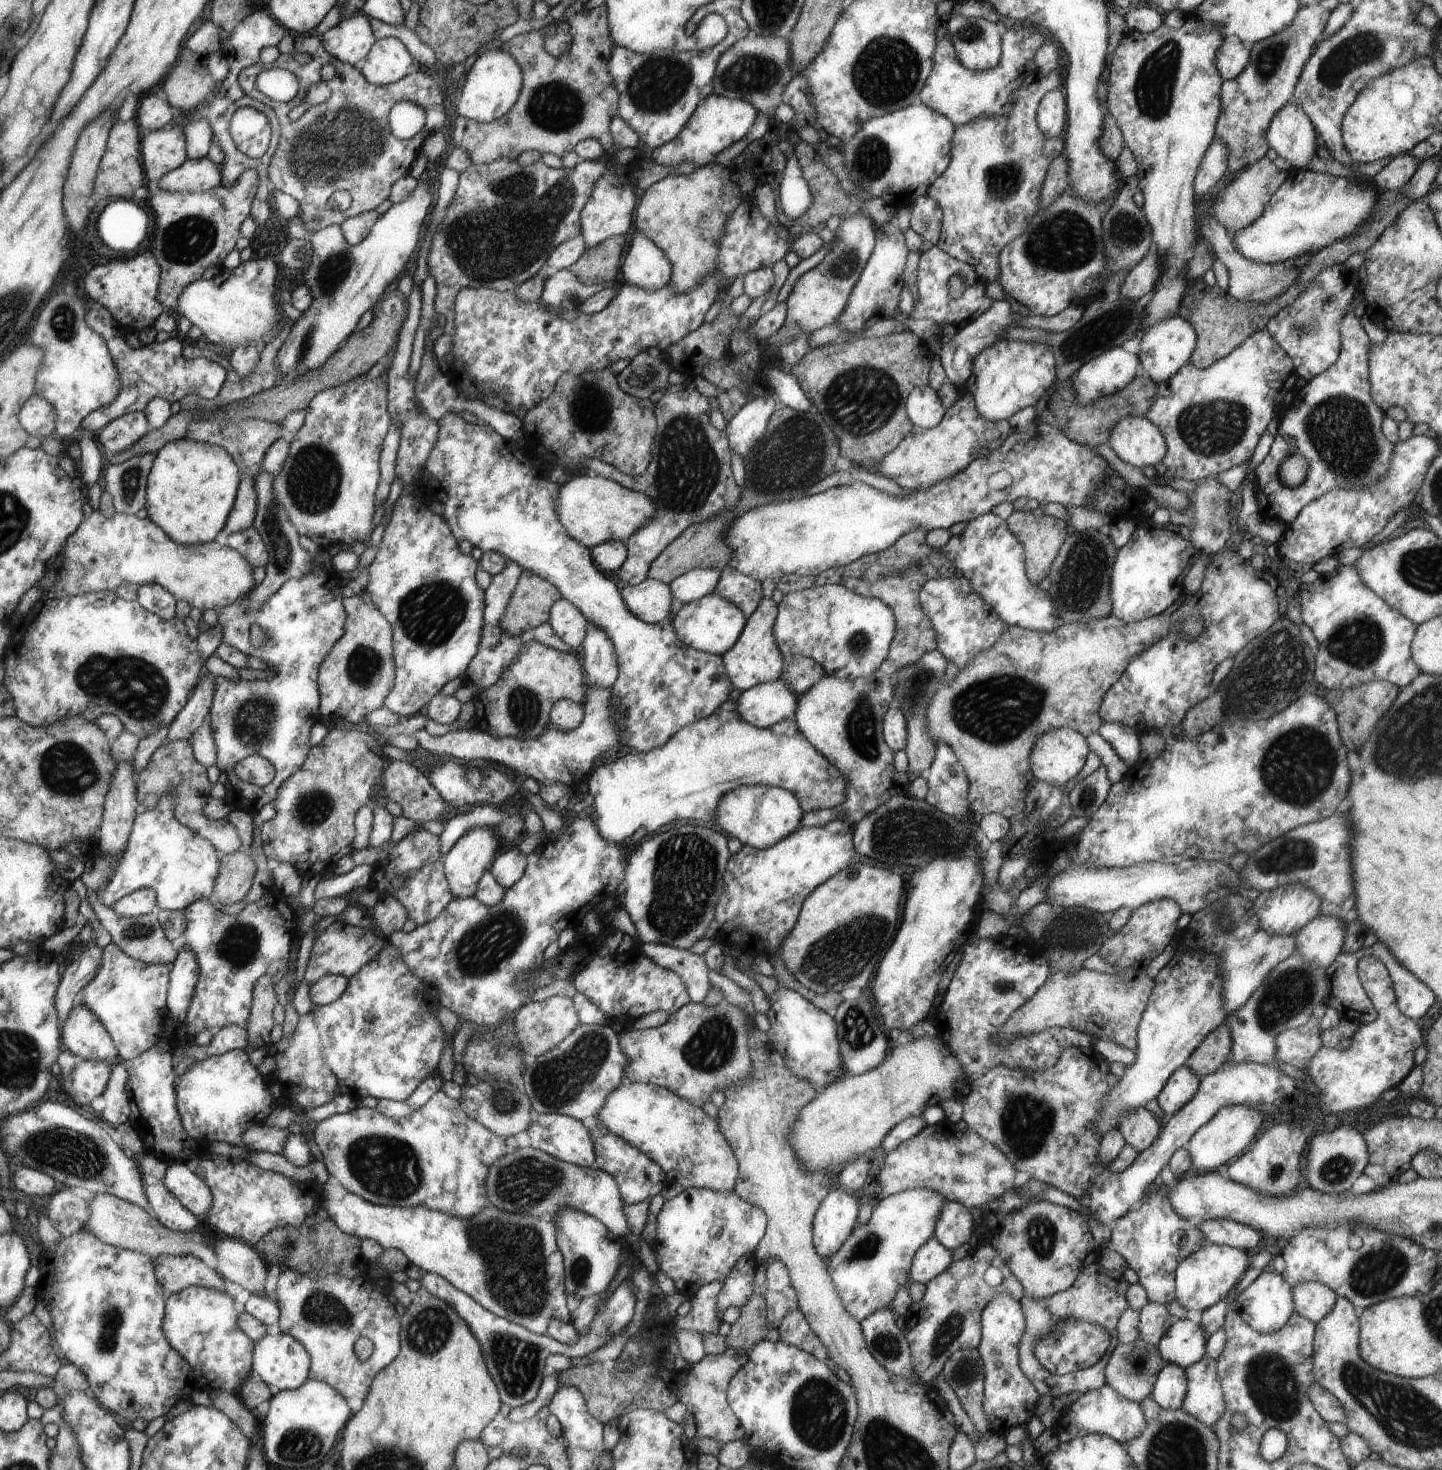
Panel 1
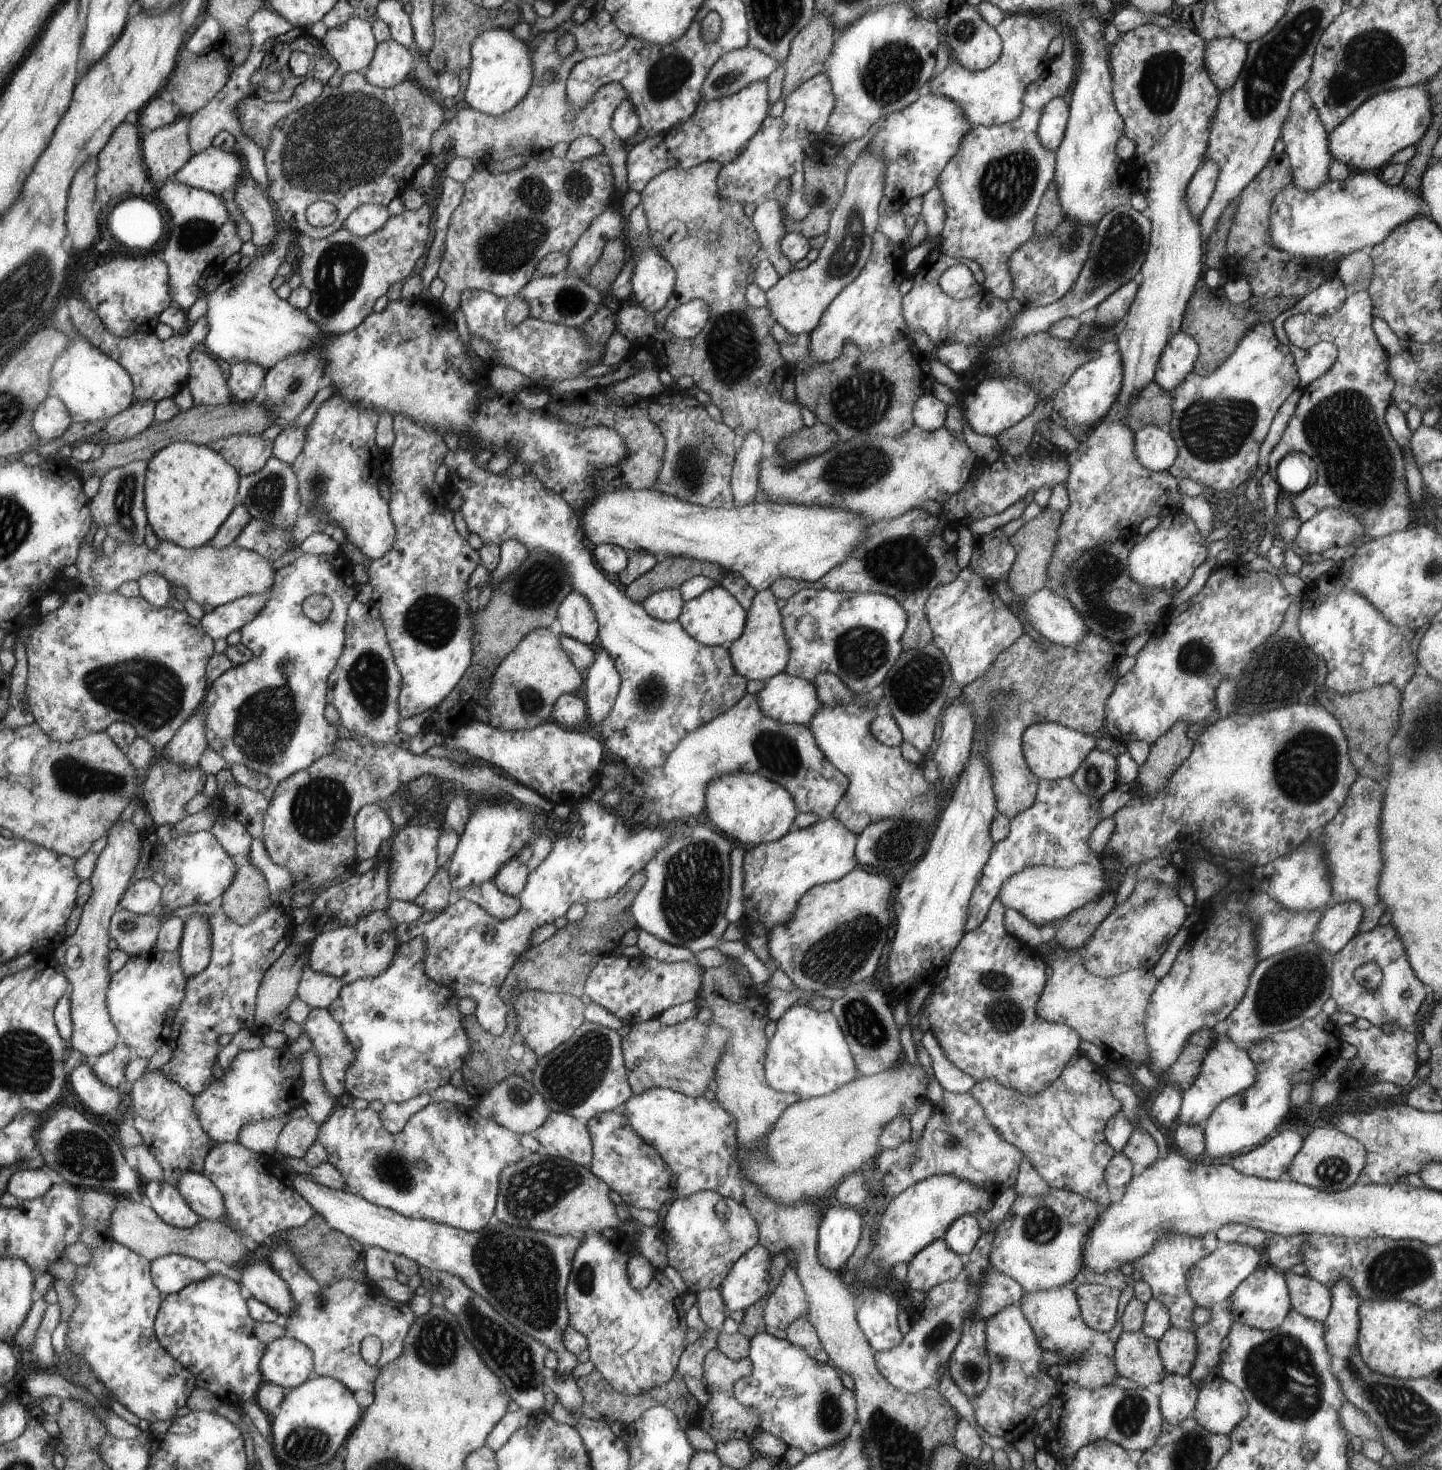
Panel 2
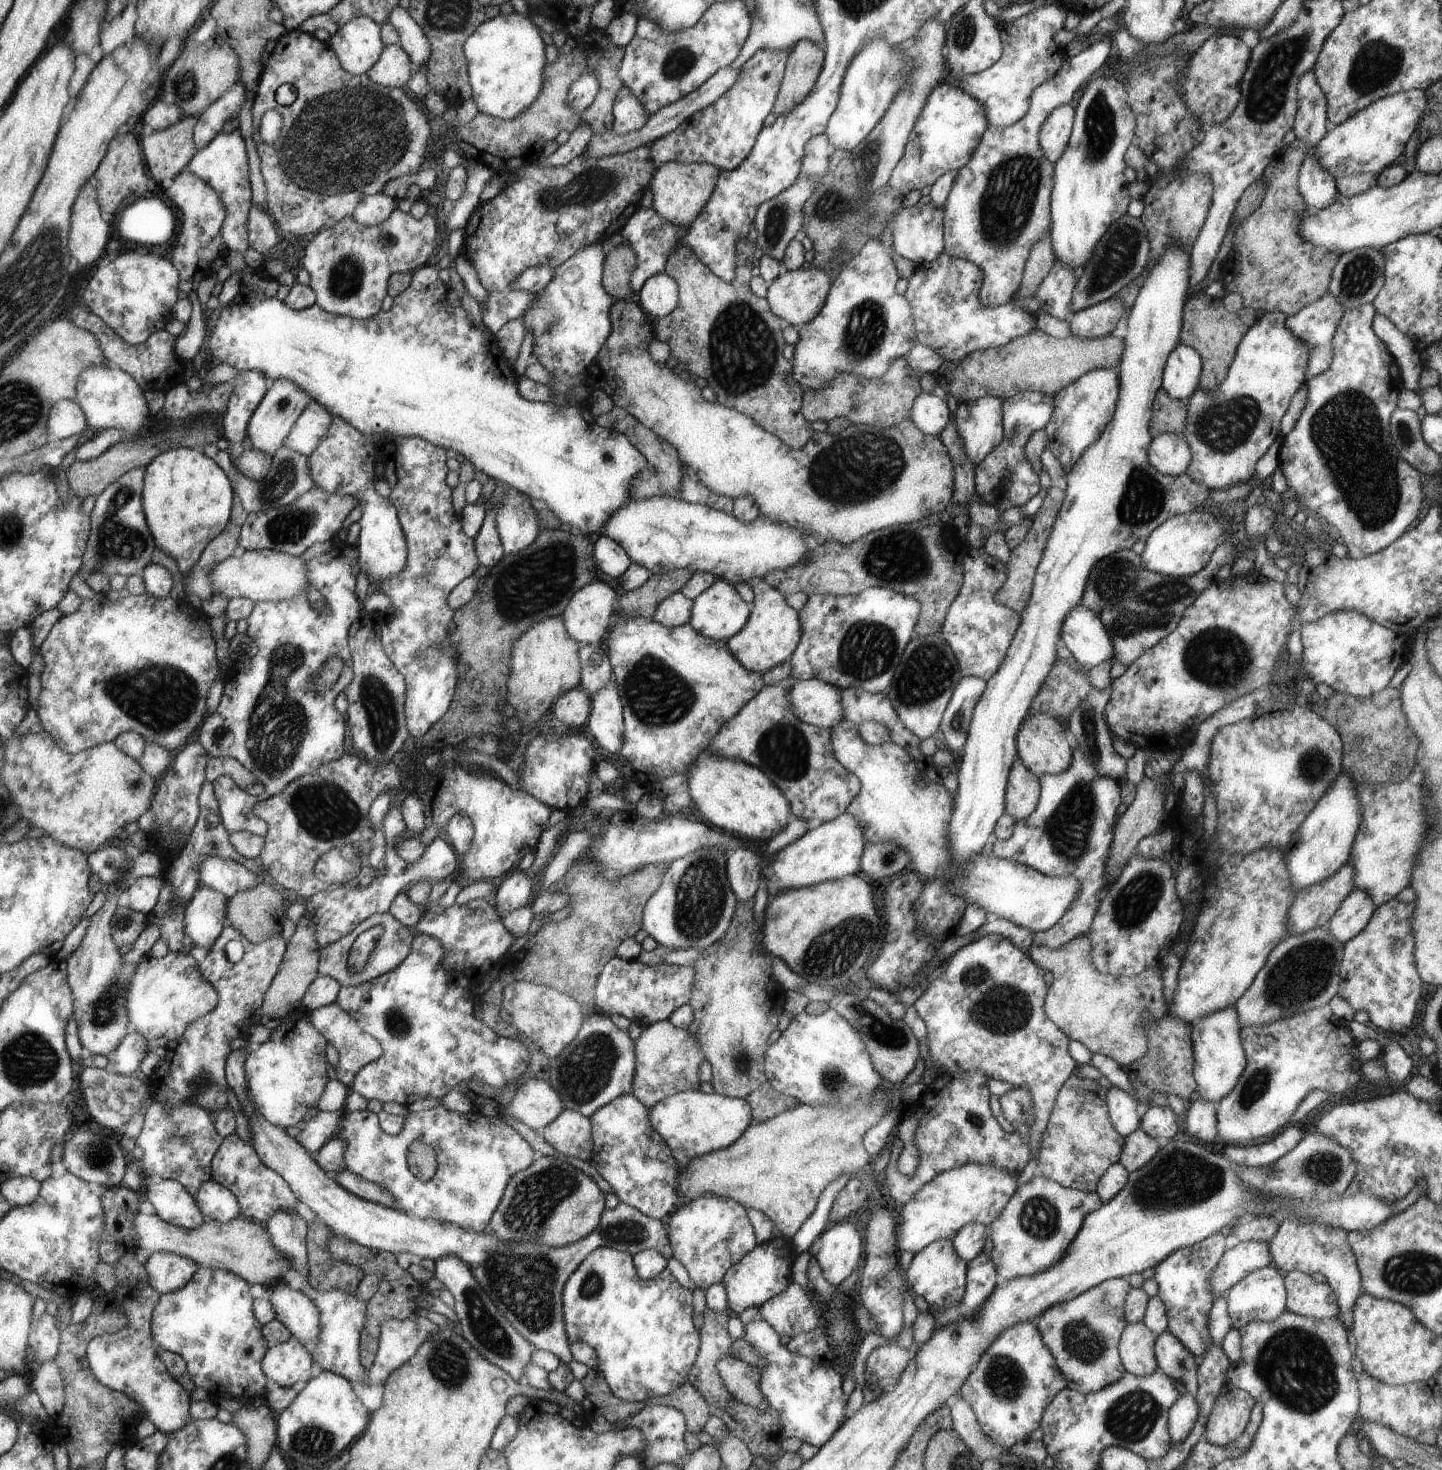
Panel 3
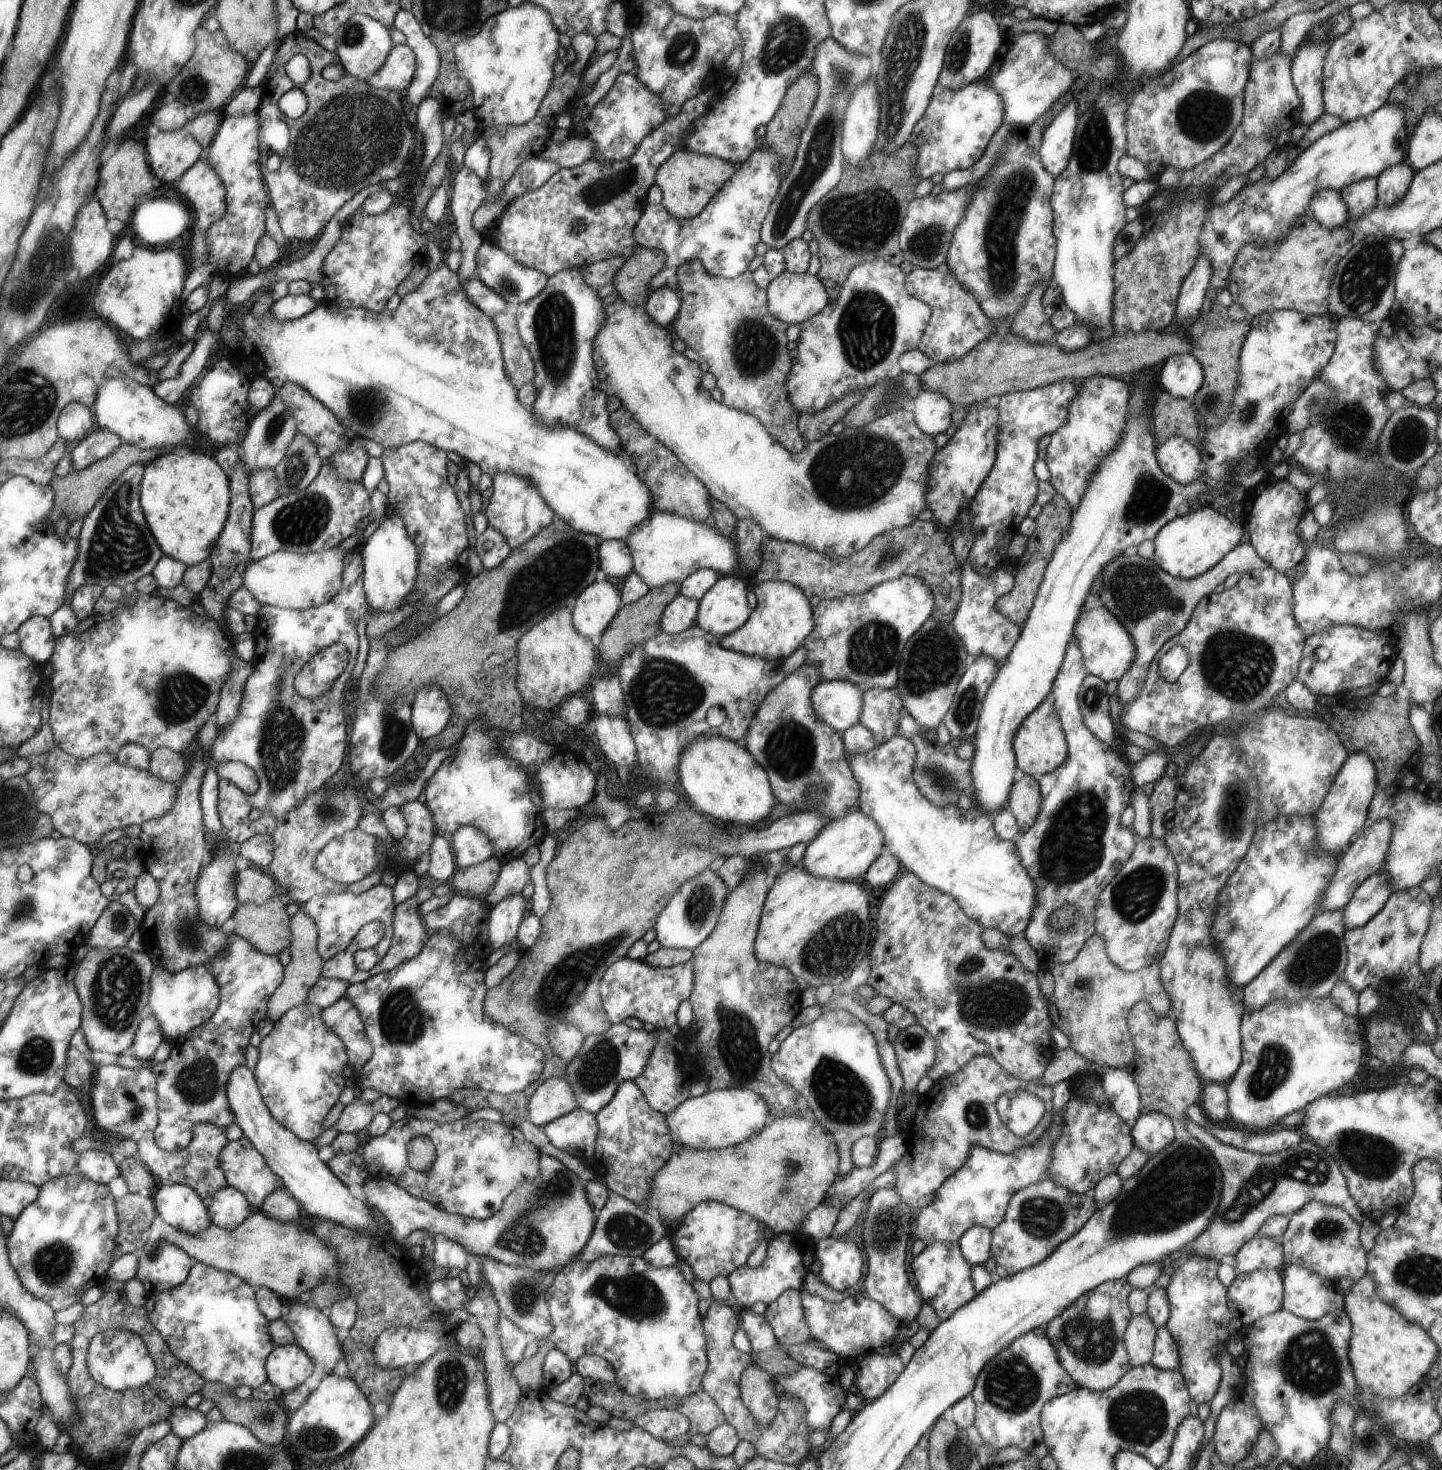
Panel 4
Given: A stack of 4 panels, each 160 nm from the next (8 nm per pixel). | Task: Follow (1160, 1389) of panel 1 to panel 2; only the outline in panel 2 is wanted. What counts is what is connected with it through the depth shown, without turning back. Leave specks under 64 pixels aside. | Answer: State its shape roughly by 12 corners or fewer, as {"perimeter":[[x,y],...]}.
{"perimeter":[[1166,1374],[1159,1395],[1163,1419],[1174,1426],[1194,1412],[1197,1386]]}

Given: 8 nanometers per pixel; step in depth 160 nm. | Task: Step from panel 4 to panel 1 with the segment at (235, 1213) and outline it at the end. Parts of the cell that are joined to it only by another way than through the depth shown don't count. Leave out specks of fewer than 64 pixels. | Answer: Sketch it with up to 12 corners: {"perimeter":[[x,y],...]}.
{"perimeter":[[187,1162],[168,1165],[162,1184],[197,1217],[210,1187]]}

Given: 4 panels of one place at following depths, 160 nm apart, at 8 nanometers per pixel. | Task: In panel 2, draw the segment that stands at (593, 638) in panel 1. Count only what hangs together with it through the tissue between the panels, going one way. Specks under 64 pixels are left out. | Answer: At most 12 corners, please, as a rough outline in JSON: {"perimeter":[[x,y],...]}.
{"perimeter":[[596,646],[584,683],[592,728],[611,714],[622,677]]}

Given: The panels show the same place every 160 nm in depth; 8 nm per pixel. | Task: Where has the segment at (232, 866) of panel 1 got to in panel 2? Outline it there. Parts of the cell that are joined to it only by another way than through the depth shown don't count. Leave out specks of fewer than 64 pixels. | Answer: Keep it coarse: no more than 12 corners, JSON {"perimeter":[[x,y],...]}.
{"perimeter":[[238,864],[222,910],[246,926],[272,905],[262,872]]}

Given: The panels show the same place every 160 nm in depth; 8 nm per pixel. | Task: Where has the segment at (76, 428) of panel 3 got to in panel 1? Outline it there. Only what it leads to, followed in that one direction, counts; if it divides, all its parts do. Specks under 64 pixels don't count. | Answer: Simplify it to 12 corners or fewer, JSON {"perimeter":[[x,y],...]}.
{"perimeter":[[34,394],[19,412],[20,424],[41,440],[54,436],[57,412]]}

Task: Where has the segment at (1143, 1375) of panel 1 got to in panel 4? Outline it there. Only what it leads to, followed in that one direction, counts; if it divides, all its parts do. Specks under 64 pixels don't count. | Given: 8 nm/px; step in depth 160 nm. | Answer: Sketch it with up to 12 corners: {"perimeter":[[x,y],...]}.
{"perimeter":[[1134,1315],[1124,1333],[1132,1367],[1151,1362],[1157,1326]]}

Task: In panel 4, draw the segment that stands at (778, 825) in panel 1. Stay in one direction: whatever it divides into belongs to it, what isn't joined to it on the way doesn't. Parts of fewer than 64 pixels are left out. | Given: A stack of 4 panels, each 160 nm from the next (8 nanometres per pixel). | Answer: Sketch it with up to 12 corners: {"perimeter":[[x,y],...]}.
{"perimeter":[[694,739],[679,782],[694,809],[757,825],[777,799],[739,741]]}

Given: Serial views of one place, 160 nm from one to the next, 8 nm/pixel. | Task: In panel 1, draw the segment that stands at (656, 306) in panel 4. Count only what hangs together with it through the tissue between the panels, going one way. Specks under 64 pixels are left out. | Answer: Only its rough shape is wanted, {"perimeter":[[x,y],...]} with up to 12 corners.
{"perimeter":[[636,230],[622,262],[628,284],[655,292],[674,268],[666,253]]}

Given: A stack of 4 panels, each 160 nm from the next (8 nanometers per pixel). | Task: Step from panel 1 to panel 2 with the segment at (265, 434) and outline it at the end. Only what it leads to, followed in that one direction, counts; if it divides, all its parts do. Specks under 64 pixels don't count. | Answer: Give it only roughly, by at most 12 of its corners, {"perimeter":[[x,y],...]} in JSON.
{"perimeter":[[236,435],[209,444],[240,476],[262,471],[272,441]]}

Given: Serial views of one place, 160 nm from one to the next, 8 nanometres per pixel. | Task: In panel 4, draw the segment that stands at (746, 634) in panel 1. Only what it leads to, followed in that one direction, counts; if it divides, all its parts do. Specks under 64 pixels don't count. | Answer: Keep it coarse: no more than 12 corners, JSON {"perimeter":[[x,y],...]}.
{"perimeter":[[752,582],[758,604],[729,651],[784,661],[814,630],[805,592]]}

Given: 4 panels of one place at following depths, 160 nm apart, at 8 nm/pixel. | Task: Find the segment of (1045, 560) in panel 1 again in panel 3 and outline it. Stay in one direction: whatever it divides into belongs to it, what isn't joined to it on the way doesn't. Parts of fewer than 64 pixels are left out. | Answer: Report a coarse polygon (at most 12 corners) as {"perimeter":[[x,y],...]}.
{"perimeter":[[1050,487],[994,595],[1022,614],[1065,492]]}

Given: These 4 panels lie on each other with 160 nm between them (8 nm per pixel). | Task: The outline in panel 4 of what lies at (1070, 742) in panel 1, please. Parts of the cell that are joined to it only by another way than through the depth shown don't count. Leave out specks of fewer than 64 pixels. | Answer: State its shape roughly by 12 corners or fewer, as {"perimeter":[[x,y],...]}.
{"perimeter":[[1053,702],[1023,720],[1013,738],[1017,768],[1036,780],[1066,760]]}

